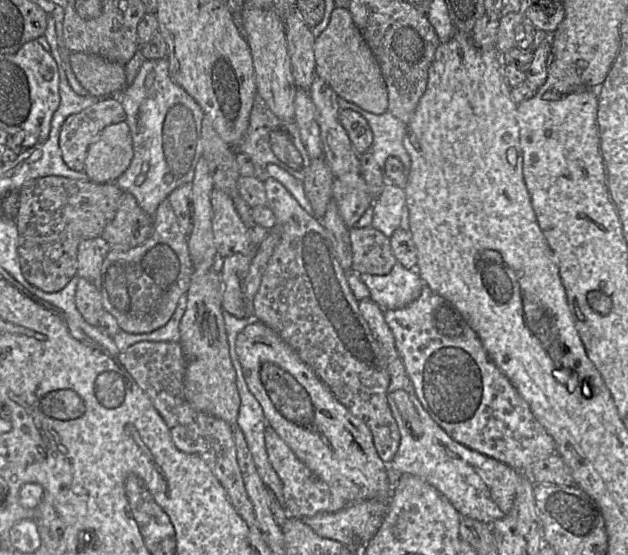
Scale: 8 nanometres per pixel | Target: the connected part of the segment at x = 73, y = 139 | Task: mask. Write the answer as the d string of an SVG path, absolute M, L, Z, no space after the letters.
M119 97L99 98L97 103L68 116L59 133L59 147L65 164L76 172L83 171L93 139L105 127L125 120Z

